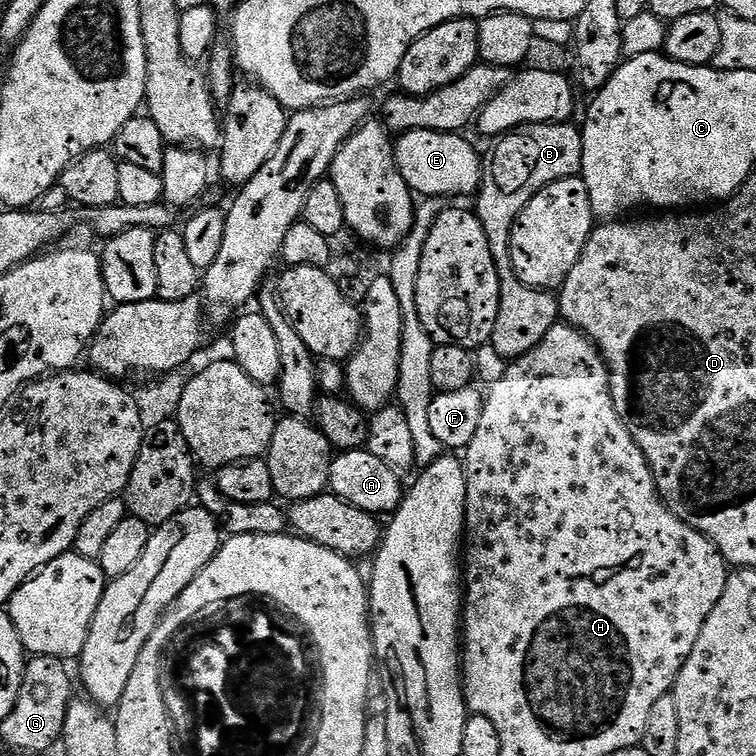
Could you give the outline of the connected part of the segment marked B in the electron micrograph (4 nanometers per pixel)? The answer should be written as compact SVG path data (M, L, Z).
M575 123L529 124L506 136L499 137L492 161L487 161L482 172L480 191L475 197L474 211L486 230L486 242L490 242L490 254L496 259L500 279L500 305L494 322L490 343L498 354L511 362L525 356L558 322L560 305L551 291L531 288L514 274L510 238L512 227L525 206L546 186L556 180L580 176L584 138Z

